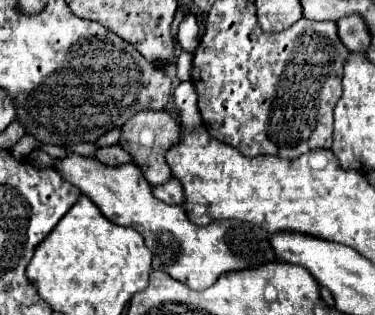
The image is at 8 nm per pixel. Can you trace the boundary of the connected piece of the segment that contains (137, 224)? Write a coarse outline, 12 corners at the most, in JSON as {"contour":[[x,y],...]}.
{"contour":[[134,162],[54,168],[192,290],[276,260],[266,230],[192,224]]}

